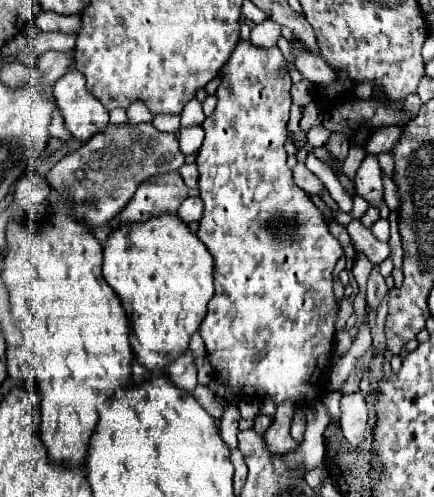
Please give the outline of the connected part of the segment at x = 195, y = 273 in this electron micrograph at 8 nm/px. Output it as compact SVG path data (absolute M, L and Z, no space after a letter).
M163 212L147 222L121 224L111 230L103 246L103 276L123 302L129 320L129 340L137 360L151 372L169 368L173 358L183 354L189 346L191 334L207 314L207 302L213 296L213 260L203 242L189 230L189 226L175 214Z

